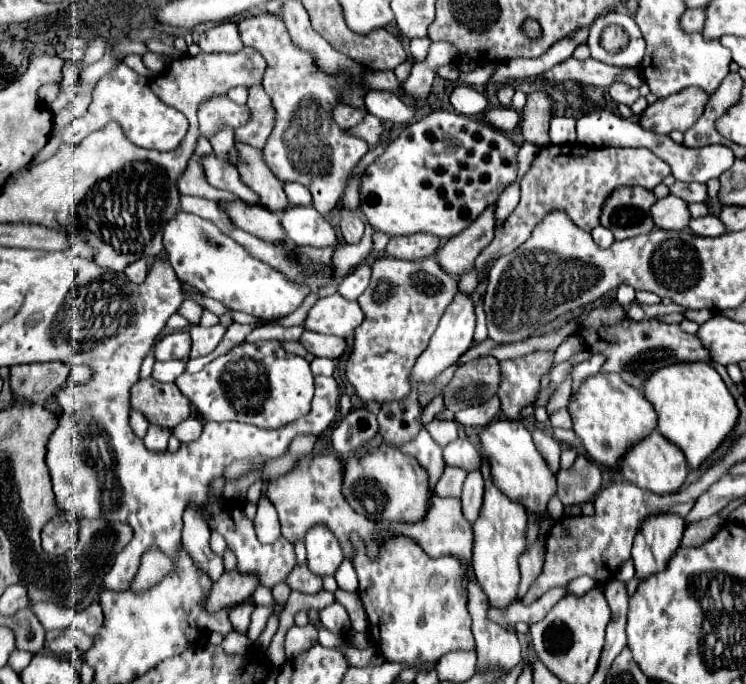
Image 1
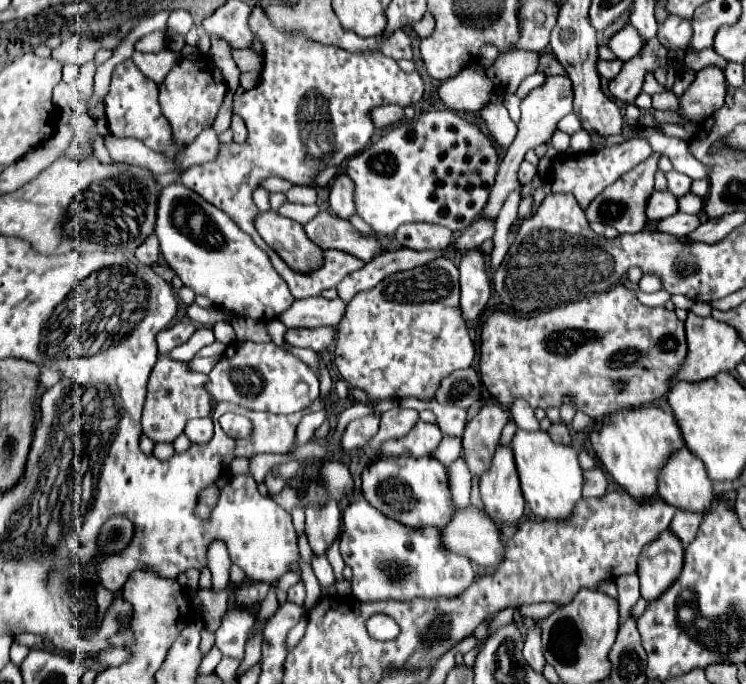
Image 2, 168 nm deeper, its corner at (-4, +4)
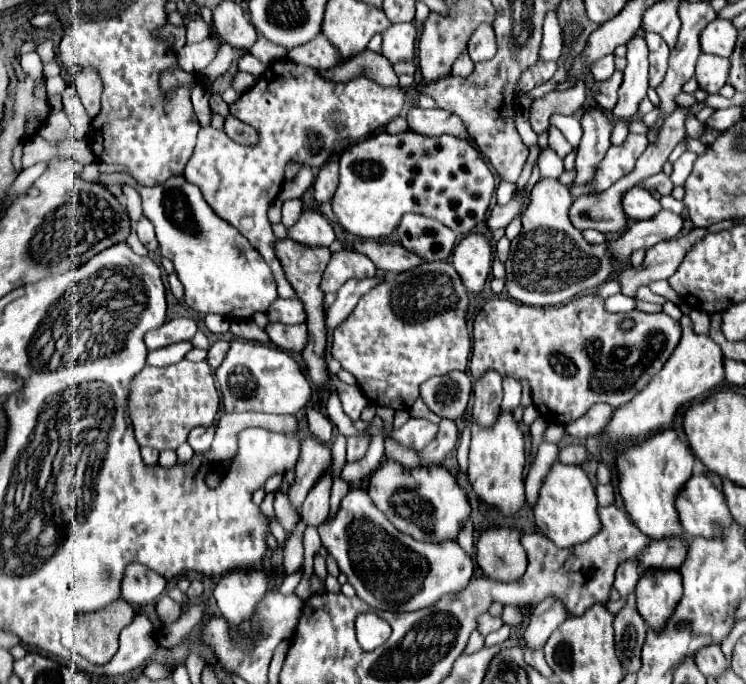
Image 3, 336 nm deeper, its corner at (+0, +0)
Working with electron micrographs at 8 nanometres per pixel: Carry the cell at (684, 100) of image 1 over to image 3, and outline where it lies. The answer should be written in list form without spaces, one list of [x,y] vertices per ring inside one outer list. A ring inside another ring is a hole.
[[[700,55],[696,63],[696,79],[700,89],[708,93],[718,93],[720,87],[728,81],[730,61],[718,55]]]

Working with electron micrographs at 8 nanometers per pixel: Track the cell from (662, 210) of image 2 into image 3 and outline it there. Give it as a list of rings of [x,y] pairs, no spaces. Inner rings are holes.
[[[634,187],[634,189],[624,193],[622,209],[624,209],[628,219],[634,219],[634,221],[648,219],[648,217],[654,217],[660,211],[660,201],[656,201],[650,195],[650,191]]]

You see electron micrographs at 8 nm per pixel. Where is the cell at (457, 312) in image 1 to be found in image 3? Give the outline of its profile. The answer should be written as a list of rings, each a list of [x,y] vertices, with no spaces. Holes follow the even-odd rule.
[[[470,233],[452,251],[452,265],[468,291],[480,293],[492,271],[492,241],[484,233]]]

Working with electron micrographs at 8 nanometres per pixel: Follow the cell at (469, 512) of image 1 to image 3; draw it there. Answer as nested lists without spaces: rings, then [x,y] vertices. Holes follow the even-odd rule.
[[[488,371],[474,381],[472,417],[478,421],[478,425],[488,427],[496,421],[500,403],[502,403],[502,377],[496,371]]]

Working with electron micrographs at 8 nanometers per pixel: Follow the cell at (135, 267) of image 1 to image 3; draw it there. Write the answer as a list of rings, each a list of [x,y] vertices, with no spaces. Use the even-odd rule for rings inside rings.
[[[140,217],[136,231],[138,231],[138,239],[146,245],[148,251],[156,251],[158,249],[158,239],[154,235],[154,225],[146,217]]]

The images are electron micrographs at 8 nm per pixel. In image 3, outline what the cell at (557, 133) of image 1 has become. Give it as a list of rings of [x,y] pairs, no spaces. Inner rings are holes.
[[[552,115],[550,123],[552,123],[554,127],[558,127],[558,129],[564,133],[564,137],[570,141],[570,145],[576,149],[576,145],[580,143],[580,137],[582,137],[582,127],[580,127],[578,117],[574,117],[574,115],[572,115],[572,117]]]

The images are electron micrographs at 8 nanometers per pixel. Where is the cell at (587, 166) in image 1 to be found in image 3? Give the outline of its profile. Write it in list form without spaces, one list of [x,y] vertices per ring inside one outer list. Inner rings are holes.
[[[628,135],[622,145],[610,147],[606,157],[598,165],[598,171],[596,171],[592,185],[570,189],[572,197],[582,197],[582,195],[590,195],[590,193],[606,191],[614,181],[618,181],[620,177],[628,175],[634,169],[634,163],[644,153],[646,145],[648,143],[646,143],[644,135]]]

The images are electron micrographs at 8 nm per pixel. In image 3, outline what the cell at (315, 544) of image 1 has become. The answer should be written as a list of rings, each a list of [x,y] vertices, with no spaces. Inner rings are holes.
[[[326,471],[316,485],[310,489],[304,505],[300,507],[300,515],[306,525],[320,525],[330,513],[330,487],[332,487],[332,473]]]

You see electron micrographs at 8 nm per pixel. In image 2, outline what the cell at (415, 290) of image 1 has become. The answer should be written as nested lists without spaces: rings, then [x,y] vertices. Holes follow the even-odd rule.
[[[444,257],[440,261],[432,261],[428,265],[410,271],[388,275],[376,287],[360,291],[348,303],[348,313],[344,315],[344,321],[340,323],[340,329],[336,333],[334,363],[344,381],[354,389],[362,389],[370,401],[404,399],[404,397],[416,397],[422,401],[434,399],[440,381],[456,369],[470,367],[474,359],[474,345],[460,317],[458,299],[460,299],[458,269],[450,259]],[[420,273],[422,273],[422,287],[408,285],[410,281],[420,279]]]

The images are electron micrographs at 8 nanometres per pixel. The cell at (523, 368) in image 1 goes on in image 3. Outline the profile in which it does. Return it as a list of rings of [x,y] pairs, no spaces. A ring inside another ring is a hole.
[[[596,295],[578,297],[562,307],[530,307],[518,301],[490,299],[474,319],[474,345],[470,357],[470,371],[474,377],[482,377],[488,369],[496,369],[516,379],[528,379],[532,387],[532,399],[538,413],[554,425],[568,425],[582,417],[592,405],[604,401],[612,407],[620,407],[630,401],[648,381],[662,369],[680,341],[680,323],[666,313],[608,313],[602,299]]]

